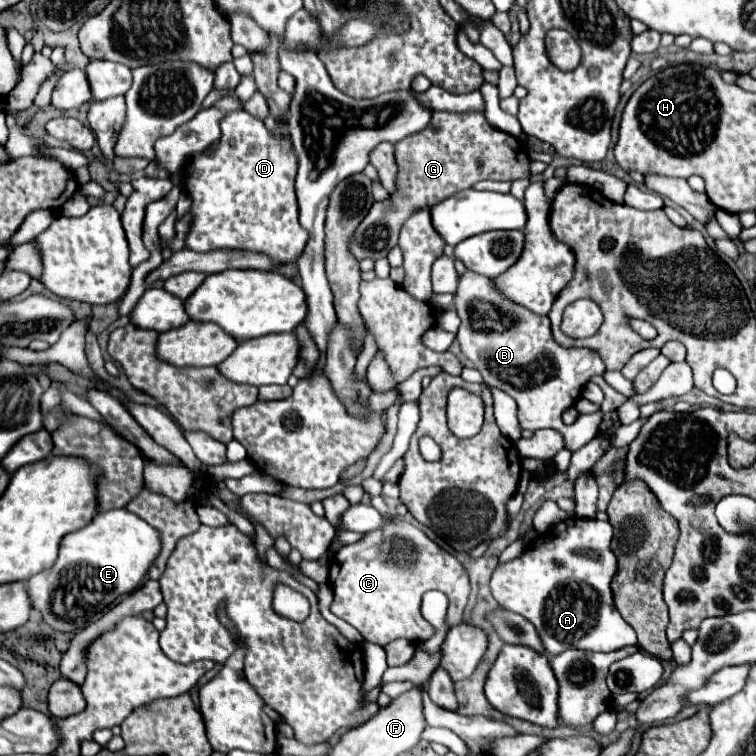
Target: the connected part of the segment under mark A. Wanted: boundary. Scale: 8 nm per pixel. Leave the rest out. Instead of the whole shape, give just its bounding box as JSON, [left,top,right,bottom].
[490,518,636,656]

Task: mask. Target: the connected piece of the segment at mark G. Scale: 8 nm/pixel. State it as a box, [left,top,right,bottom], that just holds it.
[350,112,530,262]

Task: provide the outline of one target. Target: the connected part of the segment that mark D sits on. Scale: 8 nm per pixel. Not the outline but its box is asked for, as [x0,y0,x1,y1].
[184,110,308,264]

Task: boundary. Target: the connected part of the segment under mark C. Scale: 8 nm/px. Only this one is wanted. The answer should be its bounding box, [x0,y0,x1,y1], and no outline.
[328,518,470,646]

